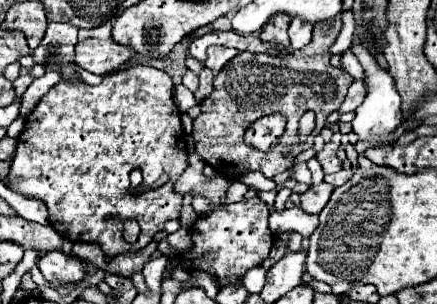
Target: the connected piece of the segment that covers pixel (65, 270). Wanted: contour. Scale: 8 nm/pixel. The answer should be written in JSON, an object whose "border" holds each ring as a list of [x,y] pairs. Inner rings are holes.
{"border":[[[49,251],[45,255],[39,257],[37,261],[39,271],[43,273],[43,277],[51,283],[73,283],[73,281],[81,281],[85,277],[83,267],[79,263],[77,257],[69,257],[61,251]]]}

